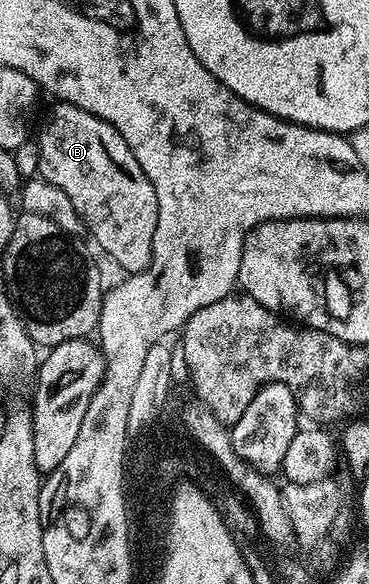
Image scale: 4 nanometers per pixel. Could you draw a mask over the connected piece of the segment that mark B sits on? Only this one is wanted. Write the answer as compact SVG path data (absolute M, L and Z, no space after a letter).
M55 103L37 140L38 176L69 195L89 237L91 233L128 274L147 268L153 255L153 231L157 231L157 191L153 191L153 183L141 171L127 141L105 119L69 103Z

